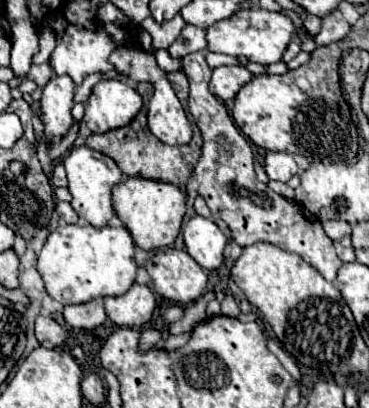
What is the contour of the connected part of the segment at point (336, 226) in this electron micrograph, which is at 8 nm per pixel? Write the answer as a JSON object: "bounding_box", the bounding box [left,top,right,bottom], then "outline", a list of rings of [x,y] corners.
{"bounding_box":[324,221,352,241],"outline":[[[328,221],[324,225],[324,231],[326,235],[332,239],[332,241],[340,241],[342,237],[350,235],[352,233],[352,227],[346,223],[346,221]]]}

